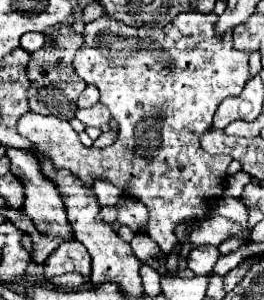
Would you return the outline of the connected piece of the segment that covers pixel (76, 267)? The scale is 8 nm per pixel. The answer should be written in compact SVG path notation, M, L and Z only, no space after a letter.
M80 241L62 243L44 263L44 275L50 279L60 273L80 273L90 279L90 255Z

